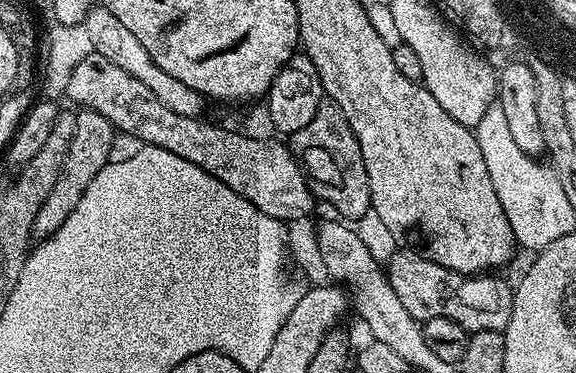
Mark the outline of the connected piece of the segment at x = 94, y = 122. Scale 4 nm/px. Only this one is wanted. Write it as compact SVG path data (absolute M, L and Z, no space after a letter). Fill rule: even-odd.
M80 108L75 113L75 126L73 127L73 139L69 139L69 147L65 151L65 159L61 163L61 171L45 198L41 203L41 209L37 211L37 217L33 219L31 236L35 239L46 239L53 236L57 227L69 219L73 207L81 203L81 195L85 195L85 187L93 183L97 171L101 171L112 160L111 144L117 138L116 130L112 129L109 119L105 115L97 115L91 109Z

